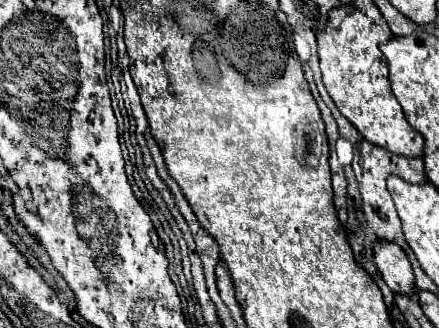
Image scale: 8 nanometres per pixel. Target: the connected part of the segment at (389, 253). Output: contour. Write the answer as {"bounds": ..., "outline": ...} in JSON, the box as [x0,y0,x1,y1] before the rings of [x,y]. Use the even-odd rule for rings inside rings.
{"bounds":[374,241,414,293],"outline":[[[374,241],[374,263],[388,287],[396,293],[414,293],[414,273],[404,249],[390,241]]]}

